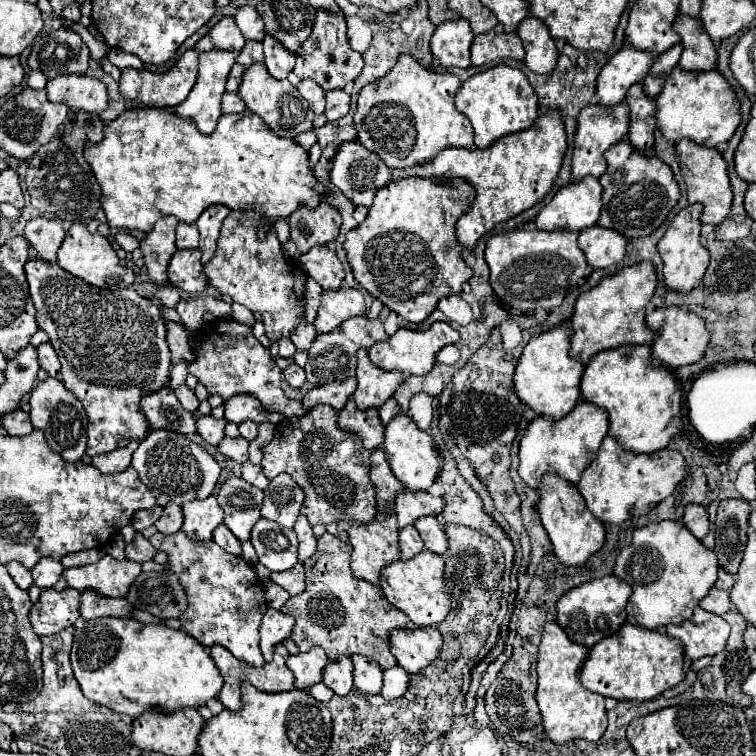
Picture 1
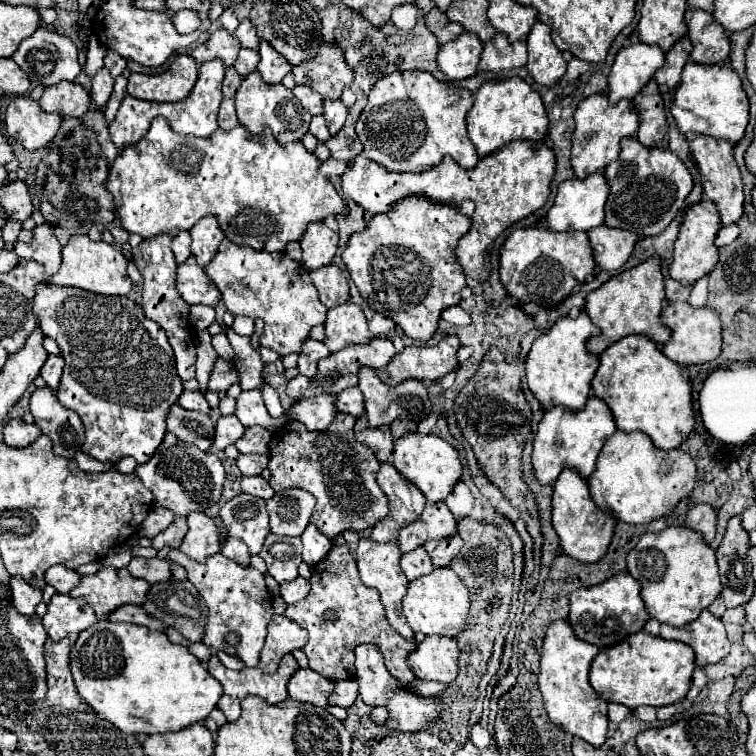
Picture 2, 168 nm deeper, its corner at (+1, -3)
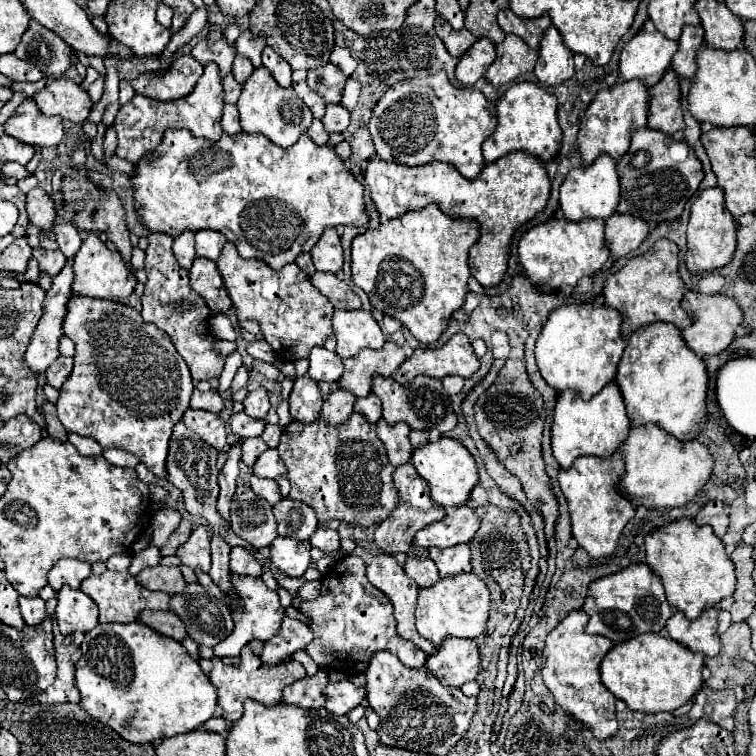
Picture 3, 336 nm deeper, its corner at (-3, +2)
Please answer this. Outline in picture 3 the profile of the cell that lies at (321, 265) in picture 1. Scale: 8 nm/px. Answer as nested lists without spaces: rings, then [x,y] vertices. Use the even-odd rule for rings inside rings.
[[[316,271],[310,277],[310,281],[322,295],[326,295],[330,299],[330,303],[336,309],[358,309],[360,307],[360,297],[334,273]]]

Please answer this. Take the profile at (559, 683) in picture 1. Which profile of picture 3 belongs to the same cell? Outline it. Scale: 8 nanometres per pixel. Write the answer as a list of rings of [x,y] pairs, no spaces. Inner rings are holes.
[[[572,611],[548,633],[544,645],[542,677],[556,703],[566,713],[582,721],[596,739],[604,741],[614,737],[618,731],[618,721],[614,713],[616,697],[600,681],[600,661],[612,649],[612,641],[606,637],[584,633],[586,623],[588,617],[584,611]]]

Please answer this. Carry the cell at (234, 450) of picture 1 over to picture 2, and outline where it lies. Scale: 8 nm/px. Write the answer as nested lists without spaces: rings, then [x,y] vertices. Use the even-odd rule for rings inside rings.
[[[240,454],[236,460],[242,476],[260,476],[268,462],[270,462],[268,454]]]

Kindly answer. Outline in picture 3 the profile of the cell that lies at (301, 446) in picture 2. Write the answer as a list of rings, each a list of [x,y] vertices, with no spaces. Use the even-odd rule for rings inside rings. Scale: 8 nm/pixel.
[[[352,413],[342,427],[326,427],[322,421],[292,421],[280,437],[278,453],[288,469],[290,497],[310,503],[320,523],[340,519],[358,527],[372,527],[398,507],[400,497],[392,483],[394,467],[386,459],[382,441],[374,435],[374,425],[360,413]]]

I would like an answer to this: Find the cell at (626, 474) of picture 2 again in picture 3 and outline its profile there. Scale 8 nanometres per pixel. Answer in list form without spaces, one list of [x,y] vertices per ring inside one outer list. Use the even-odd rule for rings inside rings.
[[[658,425],[632,427],[626,441],[618,447],[618,455],[624,459],[624,473],[620,475],[618,489],[626,493],[630,501],[642,507],[682,507],[686,505],[710,479],[712,473],[712,455],[698,441],[678,441],[672,435],[666,435]]]

